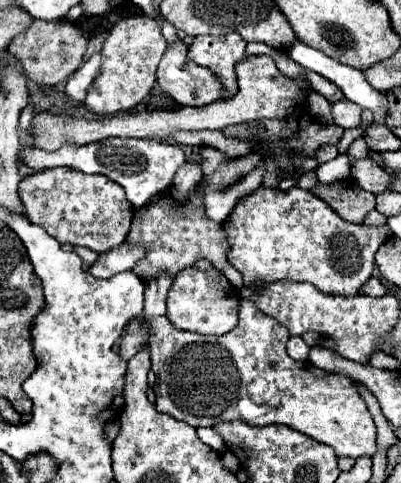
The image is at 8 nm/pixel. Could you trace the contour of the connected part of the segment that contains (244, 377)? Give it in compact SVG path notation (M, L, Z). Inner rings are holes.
M161 274L145 282L145 310L143 318L151 324L151 368L155 372L155 406L159 412L165 412L177 420L187 422L193 428L215 426L219 422L241 420L251 426L267 424L285 424L301 434L311 436L317 442L323 442L335 450L337 456L369 456L377 452L377 432L373 418L357 392L355 384L339 374L325 372L308 362L297 362L287 356L287 328L279 326L271 316L265 316L255 308L253 302L241 302L239 306L239 324L235 330L225 336L203 336L195 332L183 332L173 328L165 318L165 296L173 284L171 274Z

